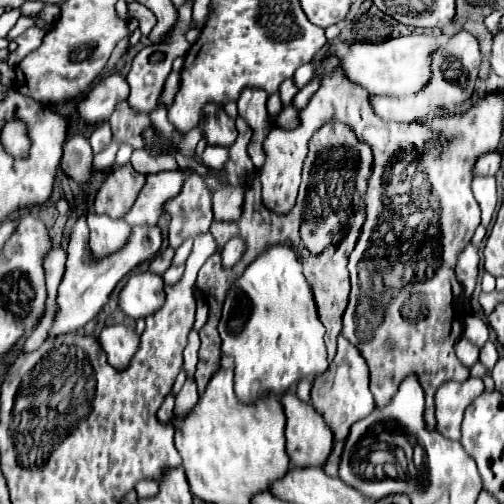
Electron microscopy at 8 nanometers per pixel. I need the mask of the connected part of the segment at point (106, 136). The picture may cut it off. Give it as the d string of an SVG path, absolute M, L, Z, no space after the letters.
M107 122L97 124L97 128L91 134L91 148L93 148L93 152L101 152L109 142L111 142L111 128L109 128L109 124Z

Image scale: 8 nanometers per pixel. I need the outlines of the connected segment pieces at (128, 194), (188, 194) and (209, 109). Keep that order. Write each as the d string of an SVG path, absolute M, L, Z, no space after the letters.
M131 164L117 166L115 172L103 182L95 196L95 212L109 218L121 218L133 206L137 192L143 188L145 176L135 172Z
M193 174L185 180L183 190L171 198L165 208L171 214L169 226L169 246L177 248L187 238L195 238L197 234L209 232L213 222L211 212L211 192L205 184L201 184L201 176Z
M207 102L201 108L201 122L199 122L201 130L203 130L203 138L207 140L207 144L213 146L231 146L233 140L237 138L237 130L235 130L235 120L227 116L227 112L223 110L223 106L215 104L215 102Z

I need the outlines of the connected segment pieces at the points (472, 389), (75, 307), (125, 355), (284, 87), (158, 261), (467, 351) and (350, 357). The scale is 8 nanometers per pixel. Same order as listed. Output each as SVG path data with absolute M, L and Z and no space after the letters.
M469 378L465 382L445 382L435 392L435 416L437 430L449 438L461 438L461 420L465 408L481 396L485 390L481 378Z
M88 208L79 216L79 220L73 226L71 232L71 242L69 242L69 258L67 258L67 270L63 276L63 282L59 286L59 310L57 310L57 318L55 318L55 326L51 330L49 340L57 338L57 334L67 334L67 332L77 332L81 326L85 326L109 300L109 294L113 292L113 288L117 286L117 282L129 274L137 264L141 264L143 260L153 258L159 248L161 248L161 230L157 226L136 226L132 229L129 242L111 256L105 257L105 260L95 260L87 236L89 228L87 226L87 214L92 211Z
M125 326L103 328L99 340L101 340L101 346L103 346L107 358L109 358L109 364L117 370L125 370L139 348L139 334Z
M285 80L285 84L281 84L279 92L281 92L281 100L283 100L283 104L289 106L289 104L293 102L293 96L297 94L297 88L295 88L293 80Z
M165 248L161 250L149 264L149 272L157 274L157 276L163 276L163 272L171 266L171 260L173 260L173 250L171 248Z
M461 338L457 344L455 344L455 352L457 352L457 358L461 360L463 366L471 368L477 360L479 360L479 348L469 344L465 338Z
M339 336L337 356L329 366L329 372L325 372L325 376L319 376L313 384L311 402L313 402L315 410L321 412L325 422L329 422L329 428L333 428L335 440L345 440L349 436L351 426L357 420L363 420L365 416L369 416L371 410L375 408L373 396L369 392L367 364L365 364L363 356L357 352L357 348L353 344L349 344L349 340L345 340L343 336Z

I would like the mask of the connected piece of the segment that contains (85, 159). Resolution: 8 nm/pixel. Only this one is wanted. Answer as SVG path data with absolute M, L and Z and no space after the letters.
M73 134L63 146L63 158L61 158L63 172L75 182L87 182L91 174L91 160L93 152L89 148L87 138L83 134Z

